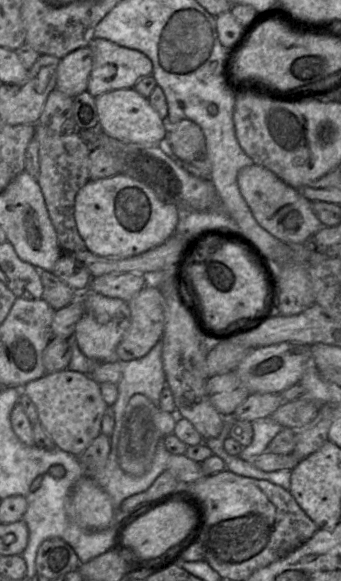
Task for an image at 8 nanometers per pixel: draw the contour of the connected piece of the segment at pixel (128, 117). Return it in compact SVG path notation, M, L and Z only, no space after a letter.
M134 88L118 89L95 98L99 127L108 136L117 140L138 144L159 144L166 137L165 119L152 107L148 98Z

